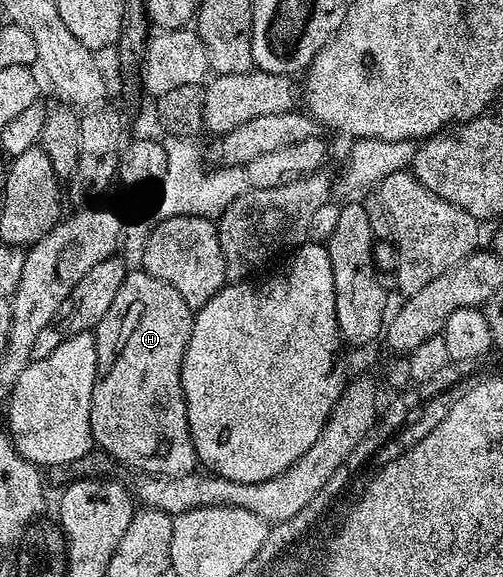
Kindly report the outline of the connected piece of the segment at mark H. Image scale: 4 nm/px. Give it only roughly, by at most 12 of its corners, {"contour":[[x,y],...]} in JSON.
{"contour":[[142,269],[94,329],[91,437],[144,476],[196,470],[193,312]]}

